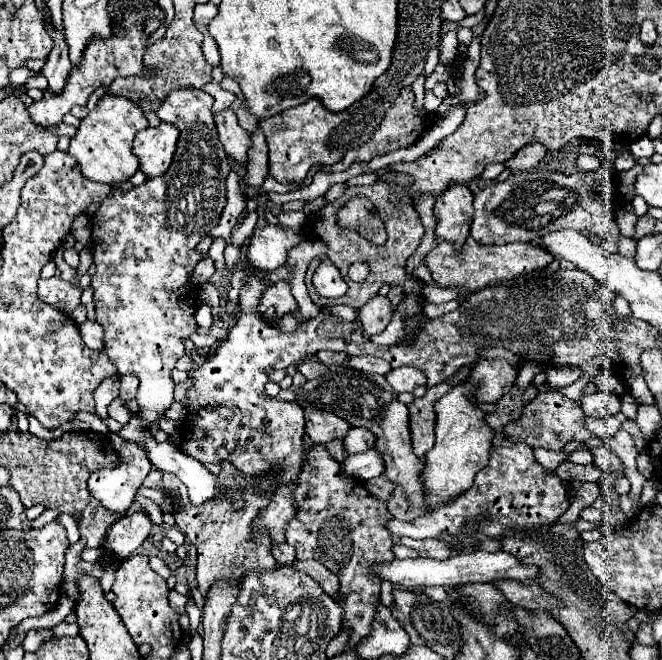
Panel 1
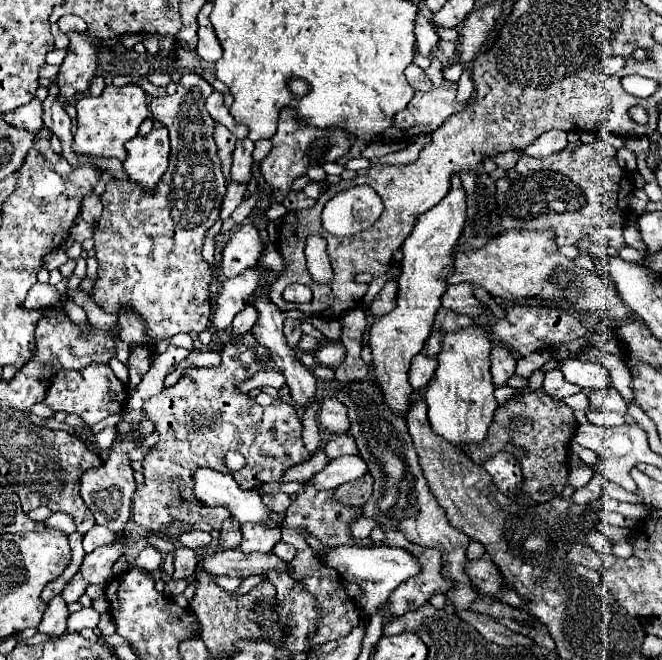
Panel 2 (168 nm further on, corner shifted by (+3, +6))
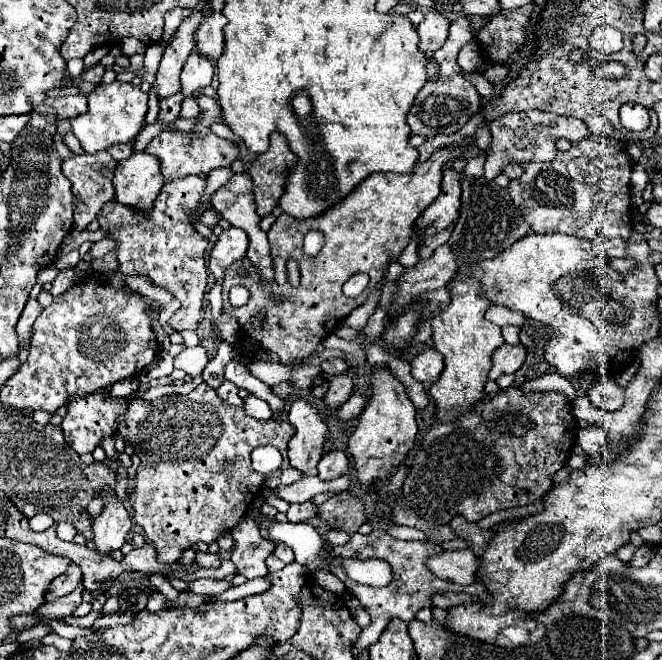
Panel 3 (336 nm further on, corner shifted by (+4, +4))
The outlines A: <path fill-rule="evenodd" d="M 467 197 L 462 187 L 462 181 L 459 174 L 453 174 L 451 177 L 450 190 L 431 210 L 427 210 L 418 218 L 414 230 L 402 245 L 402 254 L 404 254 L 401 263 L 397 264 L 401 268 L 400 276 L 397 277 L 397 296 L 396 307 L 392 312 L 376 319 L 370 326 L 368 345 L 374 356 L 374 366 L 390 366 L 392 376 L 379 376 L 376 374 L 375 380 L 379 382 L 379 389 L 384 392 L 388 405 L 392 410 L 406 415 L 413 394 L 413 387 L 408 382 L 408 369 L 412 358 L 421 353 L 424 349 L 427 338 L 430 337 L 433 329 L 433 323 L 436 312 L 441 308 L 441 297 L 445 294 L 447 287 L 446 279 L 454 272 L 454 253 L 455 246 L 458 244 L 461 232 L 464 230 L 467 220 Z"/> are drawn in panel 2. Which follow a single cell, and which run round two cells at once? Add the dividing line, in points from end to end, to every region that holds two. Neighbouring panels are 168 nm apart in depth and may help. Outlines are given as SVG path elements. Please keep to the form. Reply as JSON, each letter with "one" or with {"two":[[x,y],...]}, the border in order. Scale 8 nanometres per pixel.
{"A":"one"}

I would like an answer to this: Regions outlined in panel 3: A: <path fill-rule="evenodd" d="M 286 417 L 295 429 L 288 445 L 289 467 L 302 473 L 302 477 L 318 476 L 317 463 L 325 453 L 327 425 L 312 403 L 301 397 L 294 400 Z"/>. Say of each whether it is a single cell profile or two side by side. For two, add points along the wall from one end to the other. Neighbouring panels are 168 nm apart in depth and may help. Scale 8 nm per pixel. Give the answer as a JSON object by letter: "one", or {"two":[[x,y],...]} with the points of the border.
{"A":"one"}

